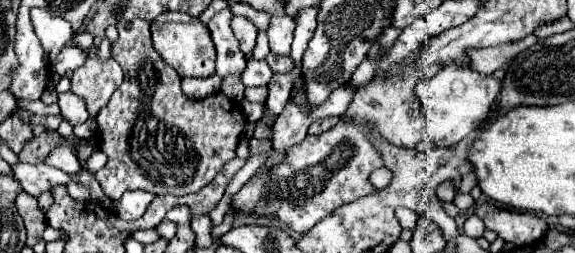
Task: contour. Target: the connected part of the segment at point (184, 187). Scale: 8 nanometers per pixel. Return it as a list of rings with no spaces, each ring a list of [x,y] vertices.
[[[121,19],[121,23],[117,23],[117,29],[119,39],[111,43],[111,57],[117,63],[121,63],[125,79],[111,95],[109,103],[97,115],[99,149],[107,153],[109,161],[105,163],[105,167],[97,171],[95,177],[103,193],[113,201],[117,201],[125,191],[135,189],[145,189],[153,195],[197,193],[201,187],[215,179],[215,175],[223,169],[225,163],[229,163],[235,157],[235,149],[247,125],[247,119],[223,93],[215,93],[197,101],[189,99],[181,91],[181,77],[177,75],[177,71],[163,63],[161,55],[157,55],[157,51],[153,49],[149,23],[145,19]]]

